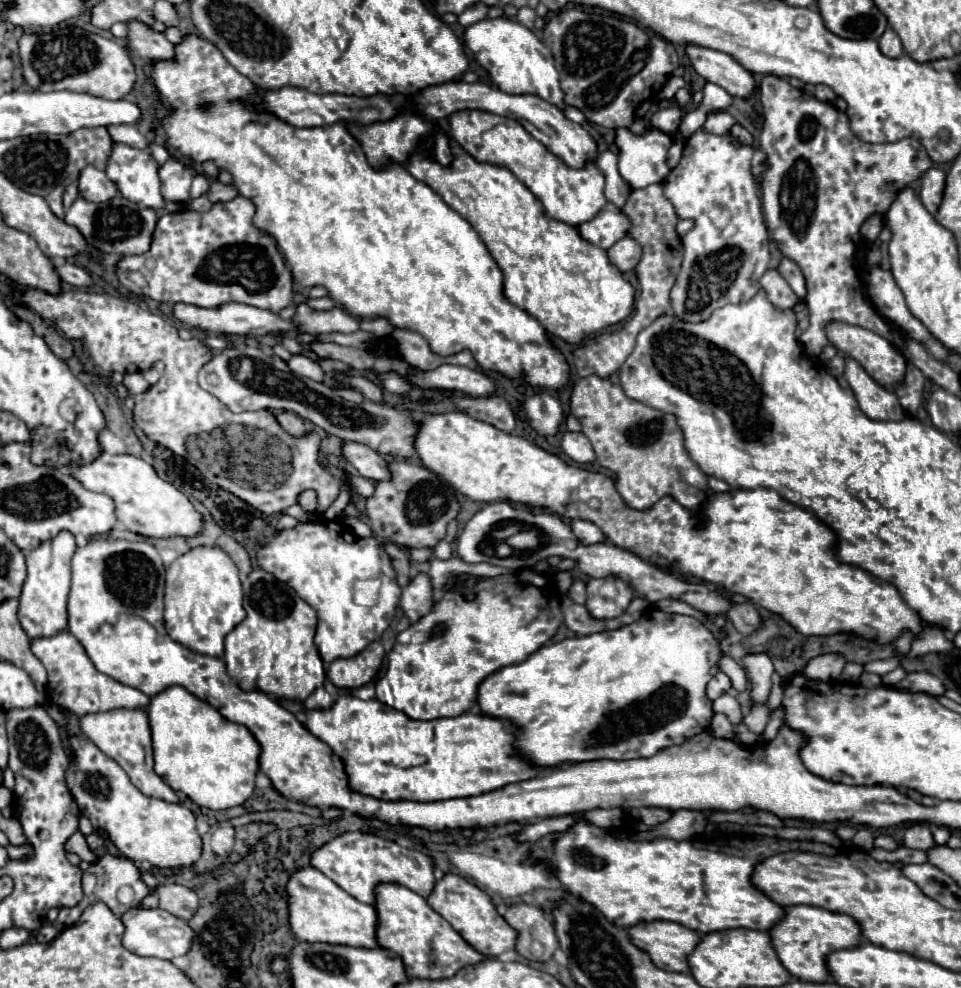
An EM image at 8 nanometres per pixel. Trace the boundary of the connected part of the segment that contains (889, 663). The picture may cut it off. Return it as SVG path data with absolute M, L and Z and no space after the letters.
M890 658L890 660L874 660L874 662L864 664L864 672L874 672L878 676L884 676L884 674L892 672L894 668L896 668L896 658Z

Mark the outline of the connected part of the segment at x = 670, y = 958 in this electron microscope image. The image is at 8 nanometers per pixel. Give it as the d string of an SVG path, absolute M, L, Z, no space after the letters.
M642 922L628 928L632 942L650 954L662 970L690 972L688 956L700 942L700 934L676 922Z

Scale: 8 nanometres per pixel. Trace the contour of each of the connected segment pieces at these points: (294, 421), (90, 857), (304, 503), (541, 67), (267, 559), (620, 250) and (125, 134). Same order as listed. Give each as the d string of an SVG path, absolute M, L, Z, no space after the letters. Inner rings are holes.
M280 412L276 418L278 418L280 426L282 426L290 436L300 438L300 436L304 436L304 434L306 434L304 420L302 420L298 414L294 414L294 412Z
M74 832L74 834L64 842L64 850L66 850L66 852L74 852L76 856L80 856L80 860L86 860L86 862L94 862L94 860L96 860L94 852L88 850L82 832Z
M306 490L304 494L300 494L300 506L310 512L316 514L316 494L312 494L312 490Z
M496 18L496 20L480 20L466 28L464 32L466 46L474 52L480 66L484 66L491 81L506 94L534 94L544 98L546 102L564 108L564 92L560 88L558 72L554 68L552 54L548 48L534 36L532 30L522 26L510 18Z
M308 522L308 524L298 524L294 528L278 532L266 546L262 546L256 554L258 566L274 574L278 580L286 582L296 590L296 594L308 602L317 612L316 636L314 644L320 652L320 658L330 664L336 658L352 658L360 654L370 642L378 640L382 632L388 628L396 608L398 608L398 598L400 598L400 586L396 584L396 572L392 570L392 562L388 554L382 548L382 542L372 538L358 538L352 528L346 528L342 522ZM382 576L382 586L376 598L376 604L372 606L360 606L354 602L354 584L358 580L376 580Z
M622 238L622 240L618 240L614 246L610 246L608 248L608 258L610 258L610 262L622 272L622 274L626 274L626 272L630 272L634 266L636 266L636 262L640 260L640 246L636 246L636 242L632 242L632 238Z
M116 124L116 126L108 126L108 132L112 136L112 140L116 142L124 142L130 144L134 148L148 148L146 138L130 124Z

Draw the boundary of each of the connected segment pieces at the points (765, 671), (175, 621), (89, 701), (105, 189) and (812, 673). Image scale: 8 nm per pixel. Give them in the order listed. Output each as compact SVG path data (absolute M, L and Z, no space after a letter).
M766 652L746 654L742 658L742 666L746 668L748 678L750 678L750 694L752 694L752 700L756 704L758 702L766 702L768 696L770 696L772 672L774 672L774 666L772 666L770 656Z
M192 548L170 564L166 572L164 626L172 640L186 648L222 658L224 638L246 618L242 608L242 584L232 558L220 548Z
M60 632L52 638L34 638L30 642L34 656L44 664L48 670L50 682L48 682L48 698L56 702L58 706L70 710L76 716L86 716L86 714L96 714L96 712L108 712L116 708L146 708L150 702L150 696L144 692L120 684L114 678L98 672L90 658L86 656L84 646L68 632Z
M86 166L80 172L78 188L80 196L86 198L88 202L108 202L108 198L114 198L118 192L114 182L108 180L108 176L96 166Z
M822 654L812 658L806 668L804 668L804 676L810 680L824 680L824 682L832 682L840 676L842 668L846 666L846 658L842 654Z

